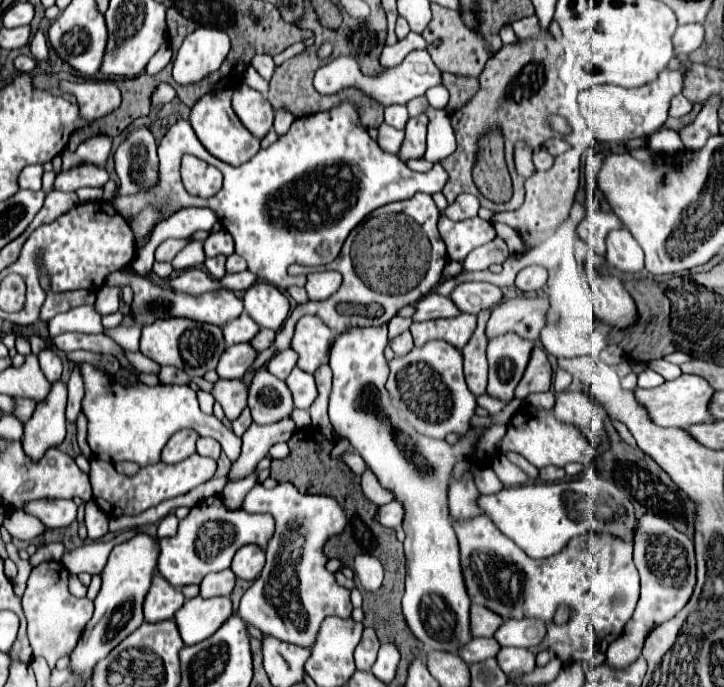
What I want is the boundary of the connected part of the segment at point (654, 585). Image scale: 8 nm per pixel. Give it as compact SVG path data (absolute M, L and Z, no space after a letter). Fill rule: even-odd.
M651 513L637 517L637 533L633 533L633 563L641 577L641 597L623 635L617 637L607 649L605 663L611 667L625 667L633 663L641 655L641 643L653 625L673 619L677 611L685 607L695 587L693 541L679 533L671 523Z

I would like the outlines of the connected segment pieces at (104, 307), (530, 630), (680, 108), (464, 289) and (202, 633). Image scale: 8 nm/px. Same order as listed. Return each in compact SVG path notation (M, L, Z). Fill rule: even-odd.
M103 287L99 293L97 293L97 301L95 301L95 307L101 315L109 315L109 313L115 313L119 309L120 305L121 288L119 287Z
M509 619L503 621L495 635L501 647L531 647L545 639L545 625L535 619Z
M677 95L677 97L673 97L673 101L671 101L671 107L669 107L669 115L671 117L683 117L683 115L687 115L689 111L691 111L691 101L687 101L683 95Z
M465 281L459 283L451 291L451 301L457 305L461 313L473 313L477 315L483 309L491 309L497 305L503 297L501 289L491 283L481 283L481 281Z
M193 597L185 601L185 605L173 617L181 639L185 645L201 643L203 639L211 637L233 613L229 597L211 597L201 599Z

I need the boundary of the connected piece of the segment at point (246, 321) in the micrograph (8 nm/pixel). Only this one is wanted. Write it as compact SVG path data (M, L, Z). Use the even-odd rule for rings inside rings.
M241 313L237 319L229 321L229 325L223 327L227 345L237 345L237 343L251 341L257 331L259 331L259 325L247 313Z

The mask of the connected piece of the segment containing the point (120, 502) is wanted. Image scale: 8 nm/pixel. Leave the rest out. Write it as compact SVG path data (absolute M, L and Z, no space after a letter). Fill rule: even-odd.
M193 453L191 457L187 457L185 461L177 465L165 465L165 463L147 465L147 467L141 467L139 473L135 473L133 477L127 477L115 471L113 465L91 459L89 477L91 477L91 487L93 487L93 501L111 517L111 513L113 515L139 515L147 511L149 507L159 505L165 499L173 499L177 495L189 493L193 487L209 481L215 475L215 469L217 469L215 459Z

